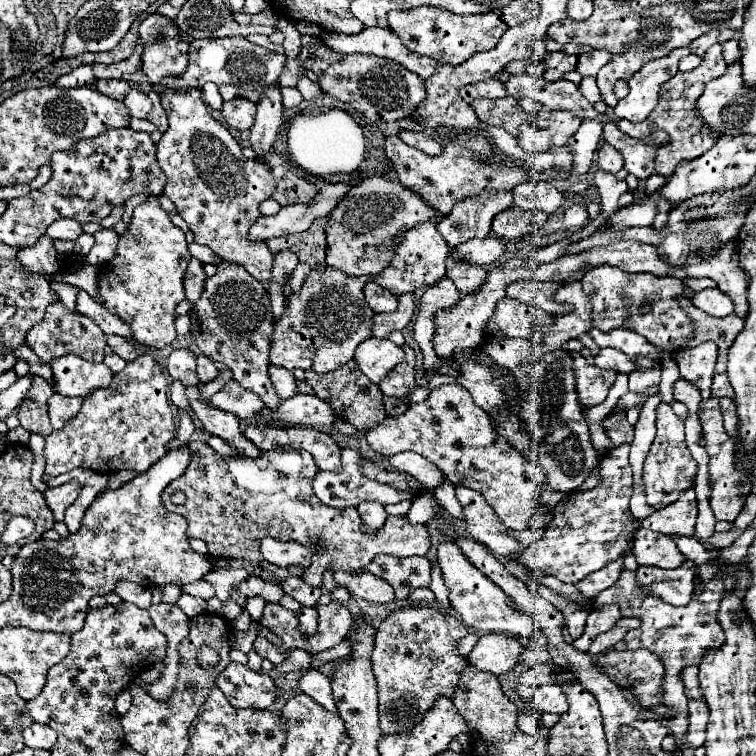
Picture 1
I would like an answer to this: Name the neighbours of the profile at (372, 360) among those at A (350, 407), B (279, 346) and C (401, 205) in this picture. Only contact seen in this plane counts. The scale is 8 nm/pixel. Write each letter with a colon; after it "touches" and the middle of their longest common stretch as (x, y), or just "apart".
A: touches (363, 373)
B: touches (359, 345)
C: apart

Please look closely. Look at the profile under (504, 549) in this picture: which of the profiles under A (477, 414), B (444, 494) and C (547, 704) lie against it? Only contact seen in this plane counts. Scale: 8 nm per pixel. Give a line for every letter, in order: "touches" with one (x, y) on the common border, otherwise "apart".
A: touches (486, 502)
B: touches (460, 503)
C: apart

